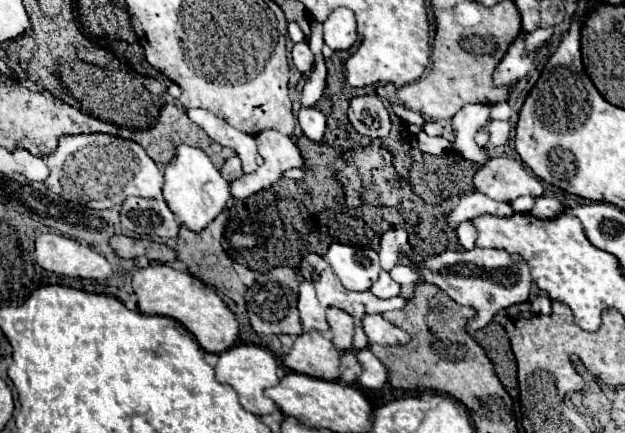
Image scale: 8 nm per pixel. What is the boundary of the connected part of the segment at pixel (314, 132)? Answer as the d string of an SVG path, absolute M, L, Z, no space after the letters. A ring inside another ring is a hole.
M300 107L298 111L298 123L304 131L304 135L312 141L322 141L324 129L326 129L326 119L324 115L314 109L314 107Z

